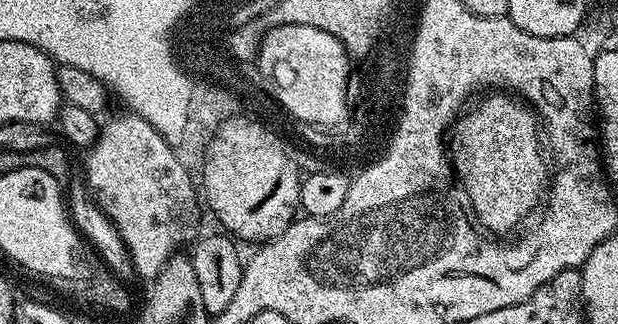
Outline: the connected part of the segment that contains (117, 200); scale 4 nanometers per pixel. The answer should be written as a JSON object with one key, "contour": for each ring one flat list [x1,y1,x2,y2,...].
{"contour":[[123,112,99,126,96,142,86,153,86,185,97,208,122,235,135,276,151,279,197,236,198,189,192,186,193,176,179,162,176,151,168,148,168,140,146,119]]}

